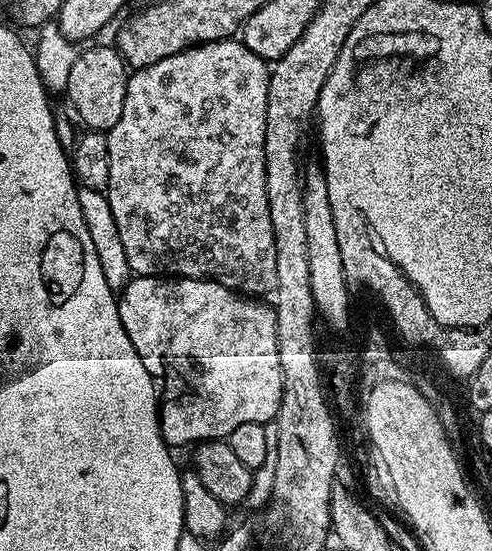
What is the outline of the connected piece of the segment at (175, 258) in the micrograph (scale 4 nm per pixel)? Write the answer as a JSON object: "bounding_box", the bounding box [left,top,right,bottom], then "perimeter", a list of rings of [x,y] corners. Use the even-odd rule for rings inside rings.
{"bounding_box":[107,38,277,294],"perimeter":[[[230,38],[228,40],[212,40],[210,44],[199,44],[187,48],[183,52],[163,58],[151,66],[136,69],[128,77],[122,117],[119,118],[119,122],[115,123],[114,128],[107,132],[109,138],[109,161],[111,162],[111,178],[109,179],[107,195],[111,206],[111,214],[115,214],[115,226],[119,226],[119,238],[123,242],[123,250],[127,253],[130,273],[139,276],[163,276],[166,278],[186,276],[192,280],[214,280],[242,294],[272,293],[274,286],[277,285],[275,282],[275,234],[271,230],[271,214],[267,210],[267,178],[265,177],[265,151],[263,150],[263,142],[267,134],[267,86],[269,85],[270,71],[270,65],[263,58],[259,58],[259,54],[247,50],[247,46],[242,44],[240,39]]]}

